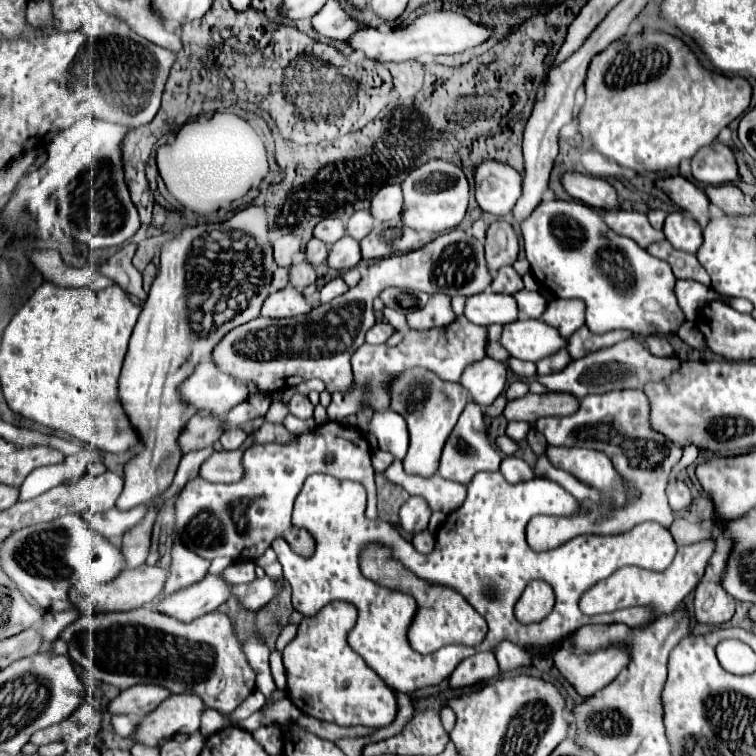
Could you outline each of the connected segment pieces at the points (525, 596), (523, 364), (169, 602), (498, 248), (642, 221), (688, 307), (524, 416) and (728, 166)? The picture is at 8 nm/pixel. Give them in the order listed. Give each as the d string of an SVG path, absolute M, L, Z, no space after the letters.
M547 582L530 583L528 589L524 589L518 603L514 605L514 615L524 625L538 623L552 613L554 604L554 591Z
M508 359L508 365L510 369L520 375L520 377L526 377L526 379L532 379L536 375L536 363L530 363L530 361L520 361L520 359Z
M206 575L196 585L180 589L154 605L154 611L174 617L182 623L190 623L196 617L202 617L214 611L230 597L230 585L222 581L220 575Z
M504 219L494 221L486 231L486 263L494 275L500 267L512 265L518 257L520 245L512 225Z
M608 211L608 213L604 213L604 221L614 233L630 237L632 241L636 241L644 249L648 245L664 239L664 233L656 231L648 223L644 213L636 213L636 211Z
M690 279L677 280L674 291L688 321L694 321L708 303L720 299L720 295L714 289L704 287L702 283Z
M528 393L520 399L508 401L504 407L504 417L508 421L526 421L526 423L534 423L540 417L566 417L576 413L576 409L580 407L578 397L574 397L572 393Z
M714 141L692 157L692 175L702 185L724 185L738 179L738 165L730 147Z

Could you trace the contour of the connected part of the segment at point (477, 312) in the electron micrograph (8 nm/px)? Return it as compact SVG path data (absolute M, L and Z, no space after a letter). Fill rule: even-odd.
M478 293L476 297L468 297L464 315L476 325L506 325L518 319L518 305L512 295Z

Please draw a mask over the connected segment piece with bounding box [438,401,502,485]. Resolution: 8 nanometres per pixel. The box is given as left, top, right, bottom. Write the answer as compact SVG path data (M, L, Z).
M470 401L464 407L464 411L462 411L462 415L460 415L454 431L450 433L450 437L448 437L446 445L444 445L438 473L444 479L468 485L478 471L498 471L500 469L500 461L502 461L500 453L494 449L494 445L490 445L490 439L486 435L482 407L478 403L474 403L474 401Z

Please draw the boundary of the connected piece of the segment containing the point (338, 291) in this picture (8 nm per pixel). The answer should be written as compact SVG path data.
M336 277L336 279L332 279L330 283L326 283L326 285L320 289L320 301L322 301L322 303L328 303L328 301L332 301L334 297L344 295L348 289L350 289L350 287L344 283L344 279L342 279L342 277Z

